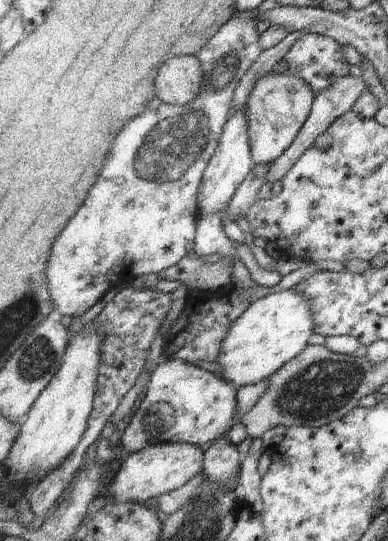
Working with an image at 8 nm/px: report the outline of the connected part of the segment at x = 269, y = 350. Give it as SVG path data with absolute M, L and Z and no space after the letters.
M293 288L254 300L230 328L222 343L221 355L215 361L219 368L213 373L230 381L237 390L260 384L305 351L314 334L314 326L310 301Z

